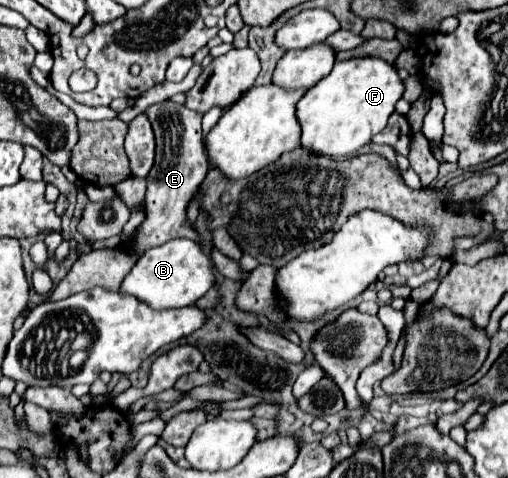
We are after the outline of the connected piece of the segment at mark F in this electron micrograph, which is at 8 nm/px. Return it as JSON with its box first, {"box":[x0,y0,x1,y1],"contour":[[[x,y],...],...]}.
{"box":[297,56,403,156],"contour":[[[375,56],[337,62],[331,74],[309,88],[297,104],[297,118],[303,130],[301,146],[327,156],[351,156],[387,126],[403,90],[403,80],[391,62]]]}

